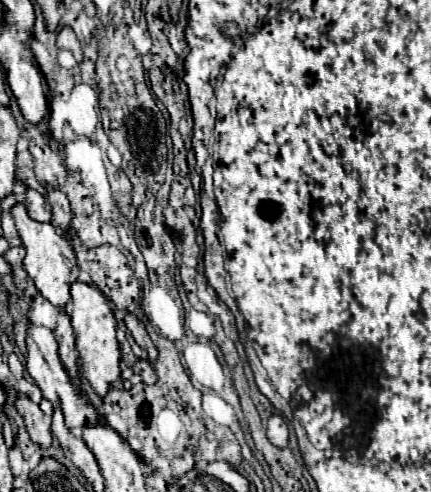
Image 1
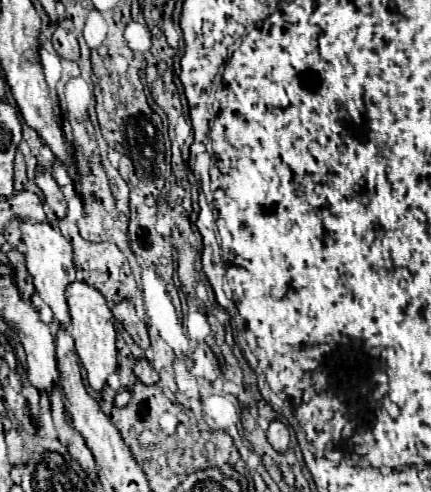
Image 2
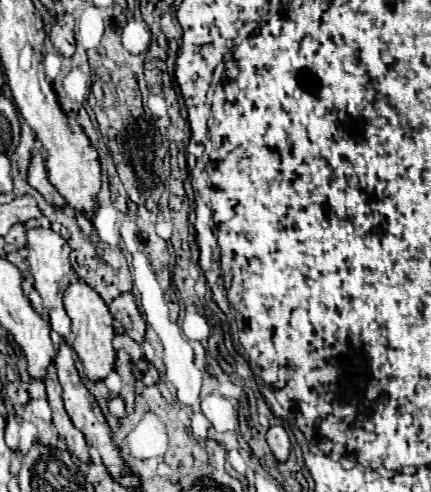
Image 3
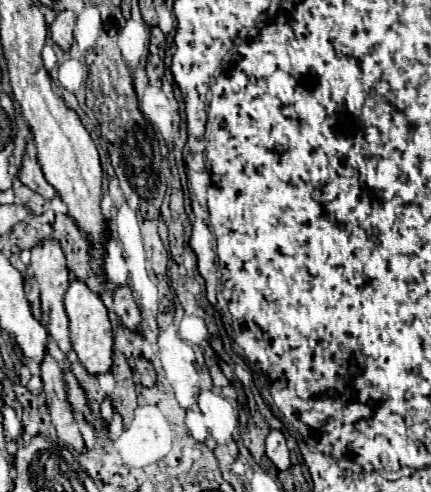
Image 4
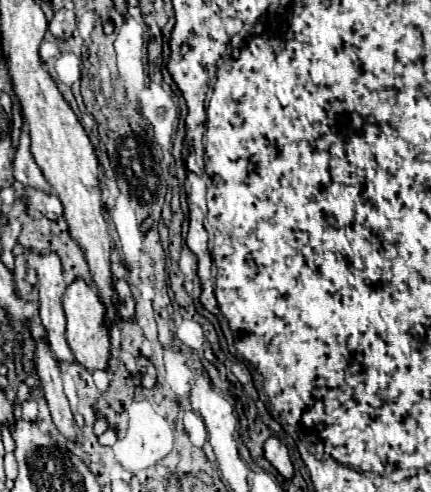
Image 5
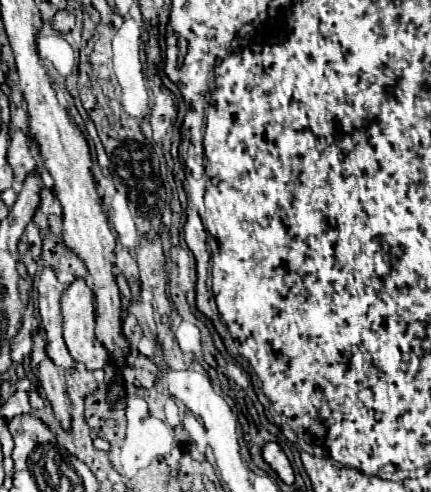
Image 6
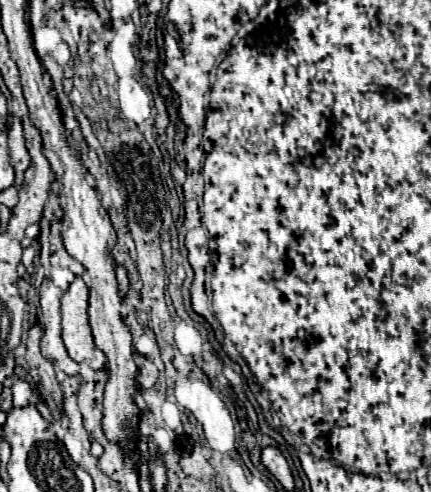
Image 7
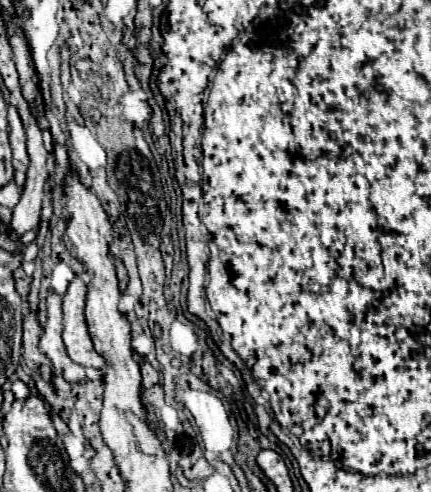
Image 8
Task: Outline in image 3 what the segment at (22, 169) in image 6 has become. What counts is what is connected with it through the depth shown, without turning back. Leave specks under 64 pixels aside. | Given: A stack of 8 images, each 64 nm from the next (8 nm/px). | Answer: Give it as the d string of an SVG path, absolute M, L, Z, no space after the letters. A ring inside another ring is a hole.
M36 154L36 156L32 158L32 162L30 162L28 184L34 186L34 188L36 188L36 190L46 198L48 204L52 204L52 206L56 206L56 208L64 208L66 200L64 200L64 196L62 196L62 194L52 186L52 182L48 180L46 164L44 164L44 160L42 160L38 154Z

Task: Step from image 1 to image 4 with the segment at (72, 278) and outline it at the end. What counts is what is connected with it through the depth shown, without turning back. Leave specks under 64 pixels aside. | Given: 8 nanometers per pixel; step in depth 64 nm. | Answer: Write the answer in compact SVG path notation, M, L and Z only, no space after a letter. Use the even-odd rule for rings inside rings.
M46 238L42 242L38 242L32 250L32 260L30 260L30 268L34 270L34 278L40 286L40 298L42 298L42 324L48 328L48 334L58 342L60 350L64 354L68 354L72 350L72 344L70 344L70 332L68 332L68 316L66 316L66 310L64 310L64 292L68 290L68 266L66 266L66 258L64 258L64 252L60 248L60 242L54 240L54 238Z

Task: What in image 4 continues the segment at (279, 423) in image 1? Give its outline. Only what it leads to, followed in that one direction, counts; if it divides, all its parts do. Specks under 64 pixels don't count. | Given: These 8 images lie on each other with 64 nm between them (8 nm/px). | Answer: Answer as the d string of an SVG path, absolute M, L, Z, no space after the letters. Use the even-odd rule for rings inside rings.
M272 430L266 438L266 454L270 460L278 466L278 470L290 468L290 458L288 458L288 446L282 430Z

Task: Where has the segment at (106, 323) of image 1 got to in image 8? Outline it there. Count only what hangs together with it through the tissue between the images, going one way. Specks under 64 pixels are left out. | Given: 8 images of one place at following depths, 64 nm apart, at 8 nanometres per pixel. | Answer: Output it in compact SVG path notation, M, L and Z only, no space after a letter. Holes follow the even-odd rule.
M74 278L68 286L68 292L64 294L62 300L62 310L64 310L64 344L68 350L68 356L80 364L80 366L92 366L92 368L102 368L106 362L104 358L94 350L86 320L84 320L84 306L86 306L86 284L82 278Z

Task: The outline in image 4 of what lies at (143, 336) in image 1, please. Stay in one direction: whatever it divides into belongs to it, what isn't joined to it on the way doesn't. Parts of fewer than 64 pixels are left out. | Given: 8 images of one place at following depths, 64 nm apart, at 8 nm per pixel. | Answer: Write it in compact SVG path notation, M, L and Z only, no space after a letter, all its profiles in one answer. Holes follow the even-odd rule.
M128 286L124 288L118 288L114 292L114 302L112 302L112 310L114 310L114 316L116 320L126 326L128 330L132 332L140 332L140 322L142 322L142 316L140 316L140 310L136 306L136 300L134 300L134 294Z

